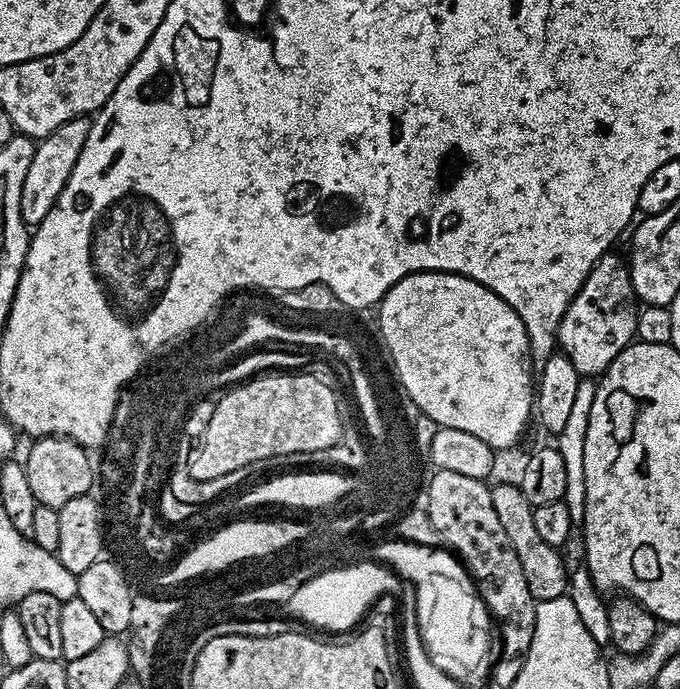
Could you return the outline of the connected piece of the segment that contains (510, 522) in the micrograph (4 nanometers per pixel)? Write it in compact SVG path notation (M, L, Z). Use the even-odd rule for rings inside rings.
M519 483L491 485L494 498L494 511L506 530L506 538L510 538L510 546L514 546L514 554L518 554L518 562L522 566L522 575L526 578L526 586L530 586L530 594L536 601L549 600L565 595L569 591L569 569L564 569L564 560L557 549L541 539L534 527L534 514L531 504L526 502Z

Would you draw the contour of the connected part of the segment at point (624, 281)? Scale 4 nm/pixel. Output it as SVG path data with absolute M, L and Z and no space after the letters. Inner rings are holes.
M609 254L598 258L598 262L590 270L586 282L580 288L580 292L570 302L566 314L562 314L562 322L556 331L556 343L559 351L574 362L574 370L580 372L584 378L599 378L605 370L618 358L623 348L633 343L636 335L636 314L638 301L636 291L632 285L632 274L627 263L624 264L615 254Z

